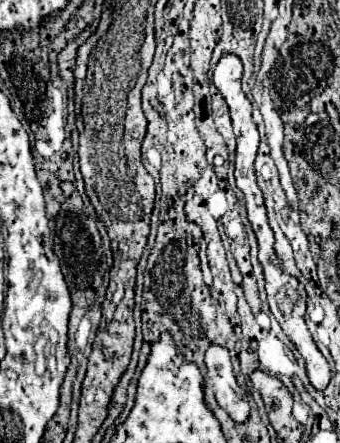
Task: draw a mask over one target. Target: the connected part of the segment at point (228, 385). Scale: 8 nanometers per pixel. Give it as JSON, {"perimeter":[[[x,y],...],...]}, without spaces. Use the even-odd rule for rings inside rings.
{"perimeter":[[[211,344],[205,352],[205,364],[207,374],[213,384],[213,392],[217,398],[217,404],[233,418],[233,422],[243,424],[249,418],[249,396],[235,380],[231,358],[227,348],[221,348],[217,344]]]}

